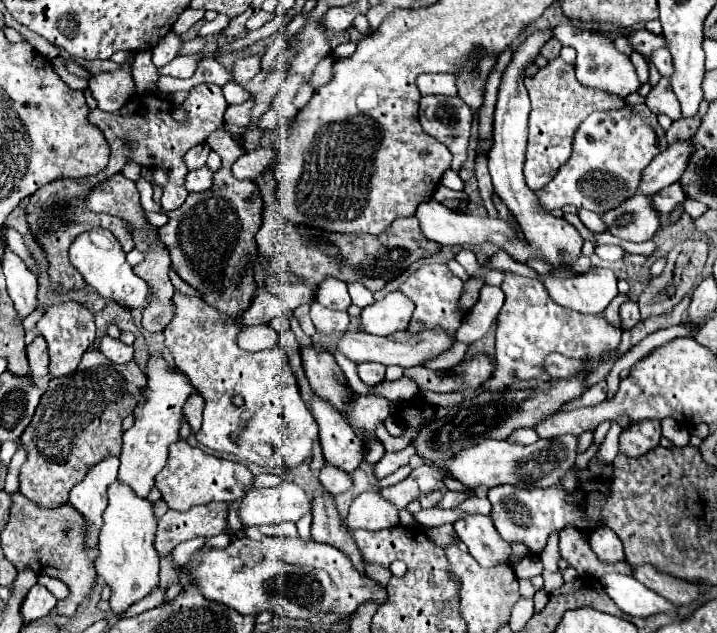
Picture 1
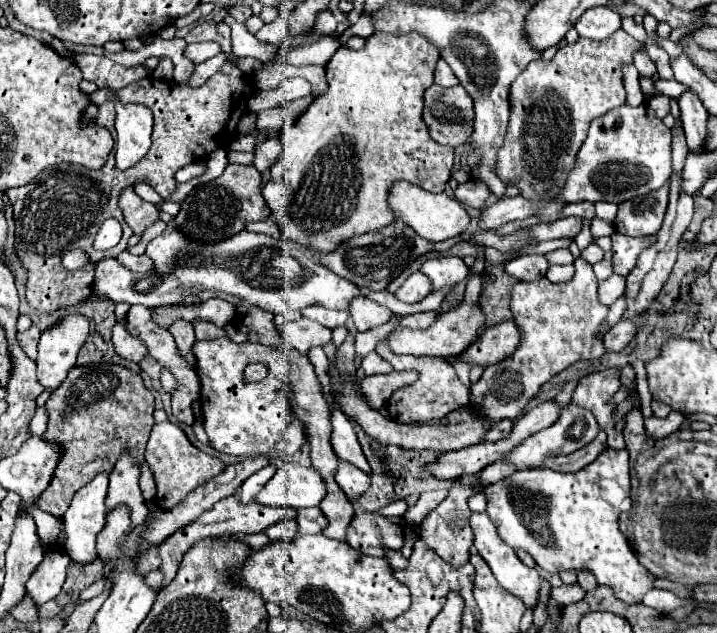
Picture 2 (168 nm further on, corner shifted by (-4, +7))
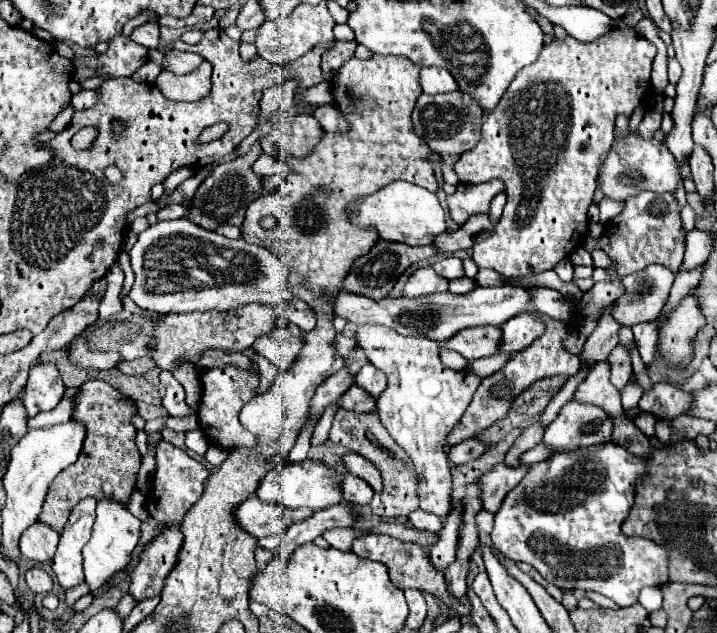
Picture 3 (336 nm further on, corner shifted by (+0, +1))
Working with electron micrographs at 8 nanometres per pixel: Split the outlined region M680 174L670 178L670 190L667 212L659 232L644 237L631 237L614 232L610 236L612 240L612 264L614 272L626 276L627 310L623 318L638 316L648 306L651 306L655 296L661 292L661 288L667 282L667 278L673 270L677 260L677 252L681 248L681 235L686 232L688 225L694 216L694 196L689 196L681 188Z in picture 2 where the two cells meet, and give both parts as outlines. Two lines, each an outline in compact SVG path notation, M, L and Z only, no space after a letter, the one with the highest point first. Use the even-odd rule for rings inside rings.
M675 174L670 178L670 190L669 190L669 201L667 212L663 220L663 224L659 232L657 232L657 241L655 245L649 247L646 251L643 251L639 255L637 264L629 275L626 275L626 288L625 292L627 294L627 310L623 318L633 318L638 316L648 306L651 306L655 296L661 292L661 288L667 282L667 278L673 270L674 263L677 260L677 252L681 248L681 235L686 232L688 225L694 216L694 196L689 196L681 188L681 178L680 174Z
M614 232L610 238L613 244L612 264L614 265L614 272L626 276L633 271L639 255L655 245L657 234L631 237Z

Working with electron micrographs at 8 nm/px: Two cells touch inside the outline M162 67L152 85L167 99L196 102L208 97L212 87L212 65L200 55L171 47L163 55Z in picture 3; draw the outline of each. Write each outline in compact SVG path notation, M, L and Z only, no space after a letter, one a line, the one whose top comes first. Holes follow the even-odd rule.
M170 48L163 55L163 69L172 71L177 75L184 75L192 68L197 68L204 59L196 53L182 52Z
M202 61L184 75L162 69L153 81L154 87L171 101L196 102L208 97L212 87L212 65Z

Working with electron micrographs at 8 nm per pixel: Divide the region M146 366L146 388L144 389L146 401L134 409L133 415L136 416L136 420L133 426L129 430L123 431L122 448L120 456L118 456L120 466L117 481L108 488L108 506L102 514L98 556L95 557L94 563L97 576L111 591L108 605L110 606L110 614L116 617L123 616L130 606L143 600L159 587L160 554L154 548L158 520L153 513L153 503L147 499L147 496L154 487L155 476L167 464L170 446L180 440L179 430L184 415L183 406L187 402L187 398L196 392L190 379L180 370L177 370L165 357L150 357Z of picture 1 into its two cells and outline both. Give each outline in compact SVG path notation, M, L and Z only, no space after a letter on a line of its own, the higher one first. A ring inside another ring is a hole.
M150 357L146 365L146 401L135 408L135 423L129 430L123 431L122 448L119 458L117 481L129 486L137 497L147 499L154 487L155 476L167 464L170 446L180 440L183 406L187 398L196 390L186 375L177 370L165 357Z
M119 481L108 488L108 506L102 514L94 567L101 582L111 591L108 605L110 614L116 617L123 616L130 606L159 587L160 554L154 548L158 520L153 507L150 500L137 497L129 486Z

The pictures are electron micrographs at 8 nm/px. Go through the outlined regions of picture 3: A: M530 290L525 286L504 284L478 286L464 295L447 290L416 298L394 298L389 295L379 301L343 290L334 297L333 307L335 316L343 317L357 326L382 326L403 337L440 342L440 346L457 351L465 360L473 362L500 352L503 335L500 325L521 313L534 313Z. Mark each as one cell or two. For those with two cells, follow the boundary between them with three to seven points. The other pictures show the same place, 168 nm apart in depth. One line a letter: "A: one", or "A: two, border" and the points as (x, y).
A: two, border (499, 326), (469, 326), (440, 342)

